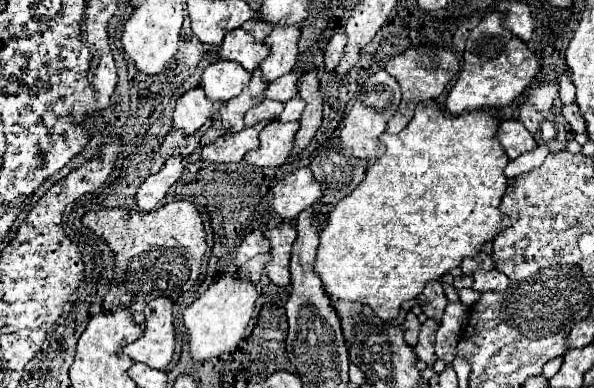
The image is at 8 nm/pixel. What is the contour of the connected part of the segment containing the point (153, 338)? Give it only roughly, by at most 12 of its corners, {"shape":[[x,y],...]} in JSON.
{"shape":[[172,300],[144,308],[134,362],[164,370],[176,348]]}

